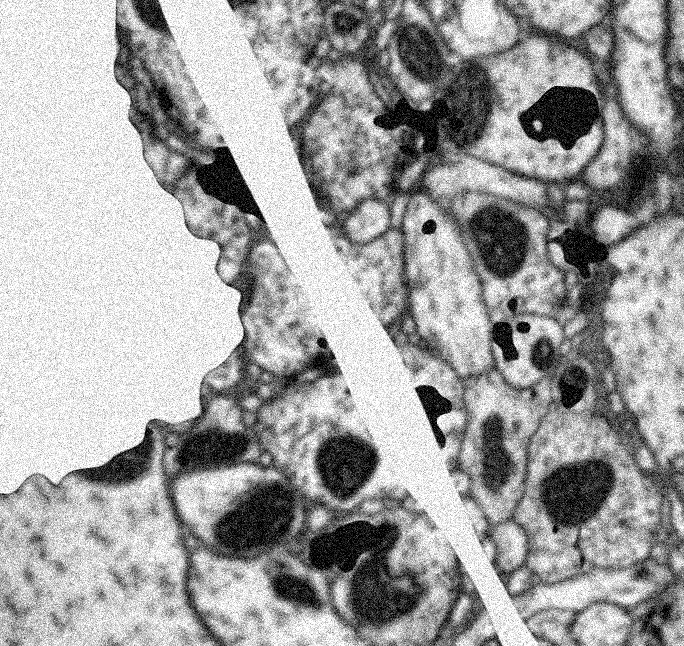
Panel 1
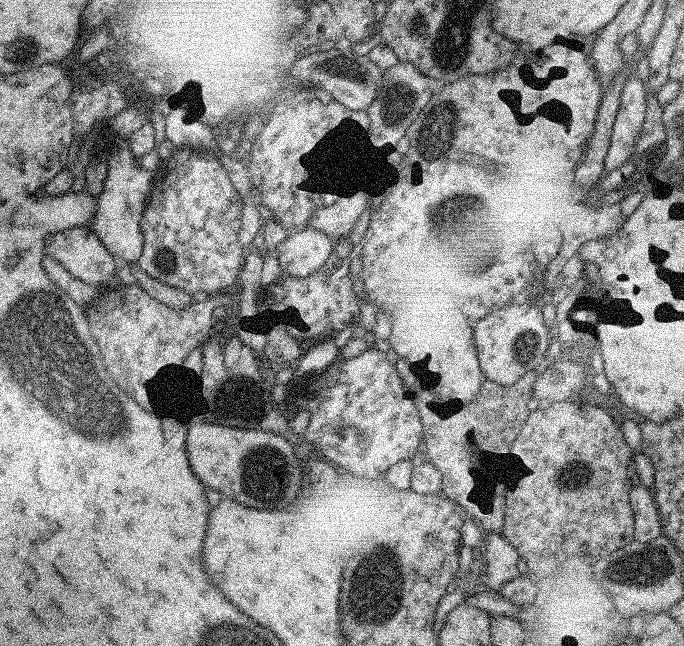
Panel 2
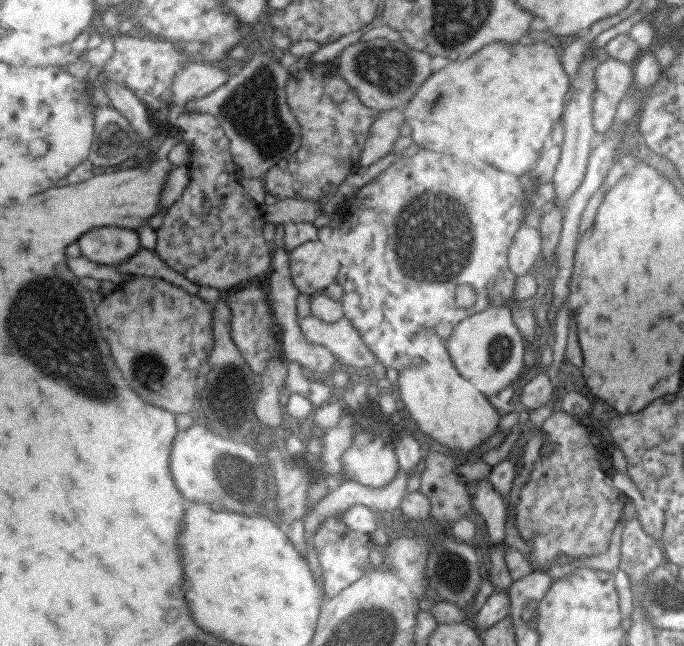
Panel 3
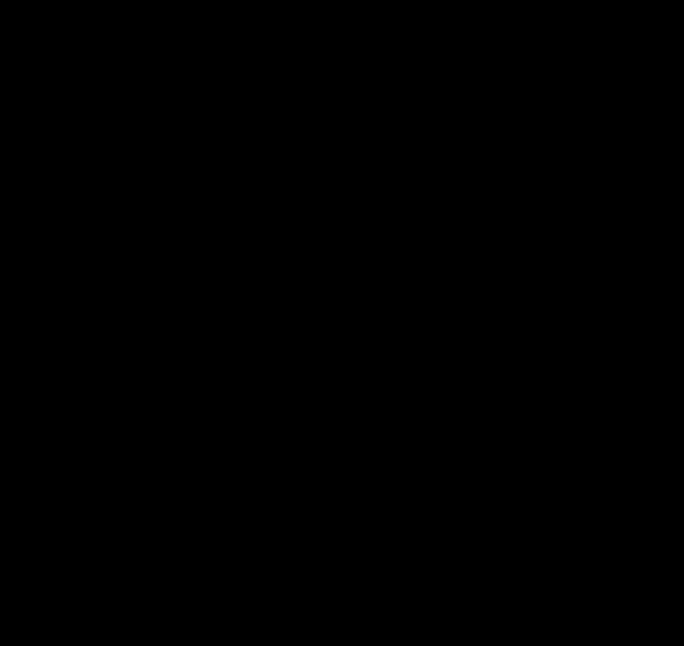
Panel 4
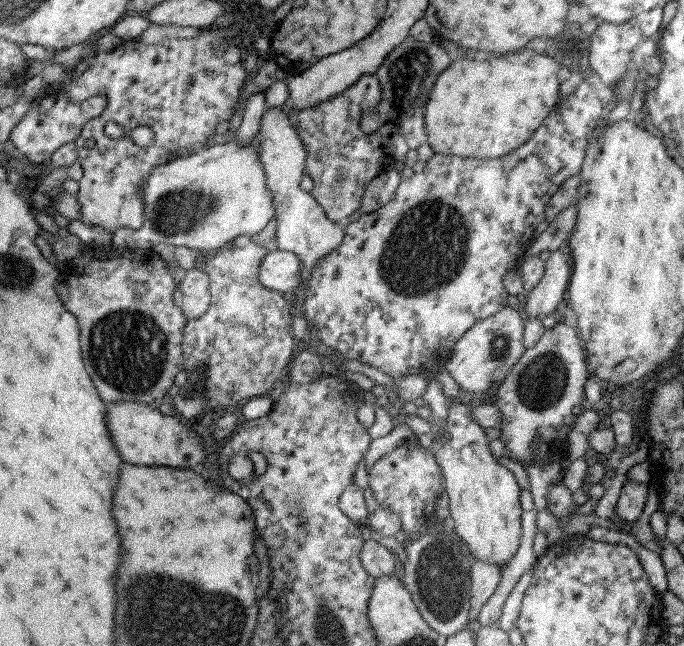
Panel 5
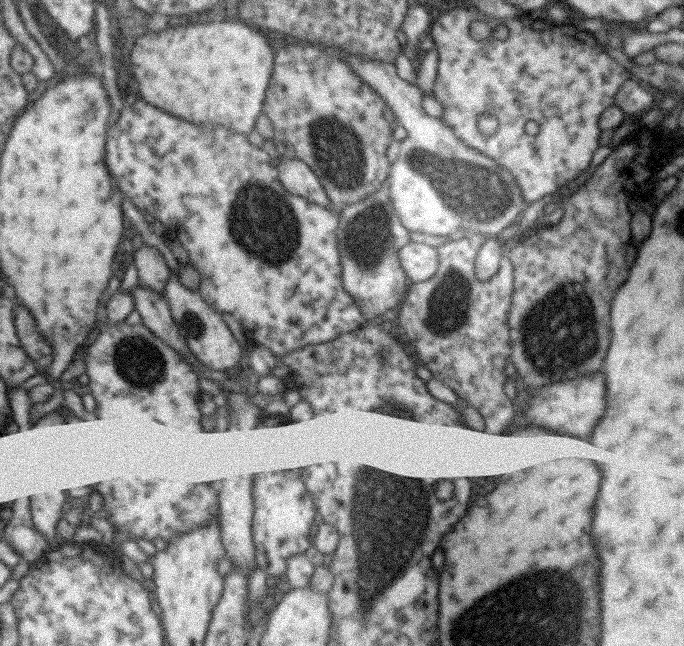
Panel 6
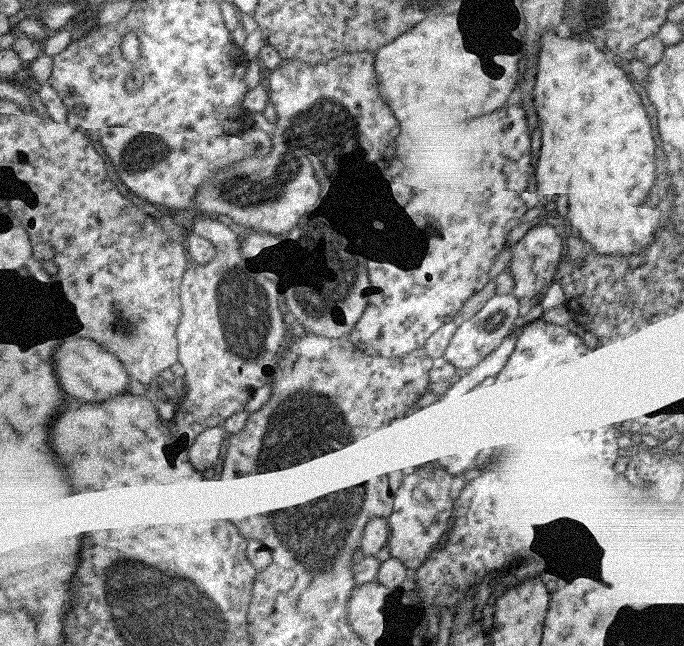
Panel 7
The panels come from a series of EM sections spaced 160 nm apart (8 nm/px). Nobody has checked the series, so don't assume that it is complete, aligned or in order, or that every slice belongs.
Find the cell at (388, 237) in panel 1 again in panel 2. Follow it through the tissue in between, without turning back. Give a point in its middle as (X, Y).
(320, 298)

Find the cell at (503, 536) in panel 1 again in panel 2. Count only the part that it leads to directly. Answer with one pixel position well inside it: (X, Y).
(500, 557)

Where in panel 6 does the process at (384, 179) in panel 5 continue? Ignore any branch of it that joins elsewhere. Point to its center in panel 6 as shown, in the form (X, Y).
(296, 177)

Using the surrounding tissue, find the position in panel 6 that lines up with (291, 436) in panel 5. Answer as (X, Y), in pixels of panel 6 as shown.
(393, 411)

